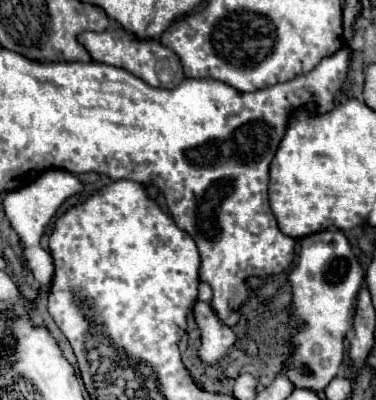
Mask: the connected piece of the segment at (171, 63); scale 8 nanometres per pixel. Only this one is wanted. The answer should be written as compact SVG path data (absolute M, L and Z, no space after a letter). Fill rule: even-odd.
M110 26L104 32L82 32L78 36L78 42L88 50L92 60L116 68L124 68L154 88L174 88L184 80L184 72L180 70L178 56L170 48L164 48L160 42L154 40L138 40L122 26ZM160 60L166 60L166 68L160 68Z

